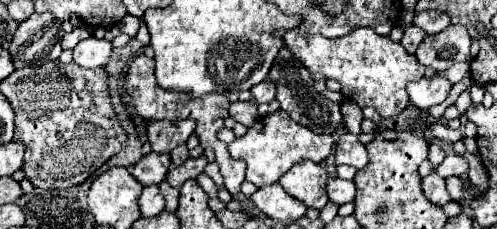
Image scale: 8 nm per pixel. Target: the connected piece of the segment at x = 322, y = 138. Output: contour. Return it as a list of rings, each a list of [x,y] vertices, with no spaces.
[[[276,110],[270,116],[262,116],[254,126],[248,128],[248,132],[242,138],[236,138],[228,152],[232,158],[240,158],[246,162],[246,180],[250,180],[256,186],[272,184],[276,182],[284,172],[288,172],[296,162],[300,160],[312,160],[322,162],[334,146],[334,140],[330,134],[314,134],[308,128],[302,128],[290,116],[282,110]]]

